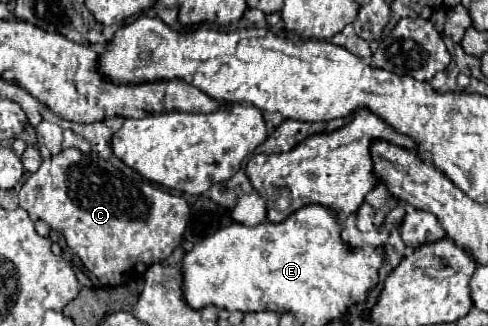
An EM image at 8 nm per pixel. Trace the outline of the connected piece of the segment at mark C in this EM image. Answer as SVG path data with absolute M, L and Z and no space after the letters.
M64 149L58 155L44 159L40 169L24 181L22 189L18 191L18 197L20 207L28 211L32 221L42 219L50 229L60 231L64 235L72 253L82 259L84 267L104 287L116 287L136 281L146 273L150 265L170 257L170 253L180 247L190 217L190 205L182 195L172 195L154 187L148 181L126 177L108 161L90 157L78 149Z

